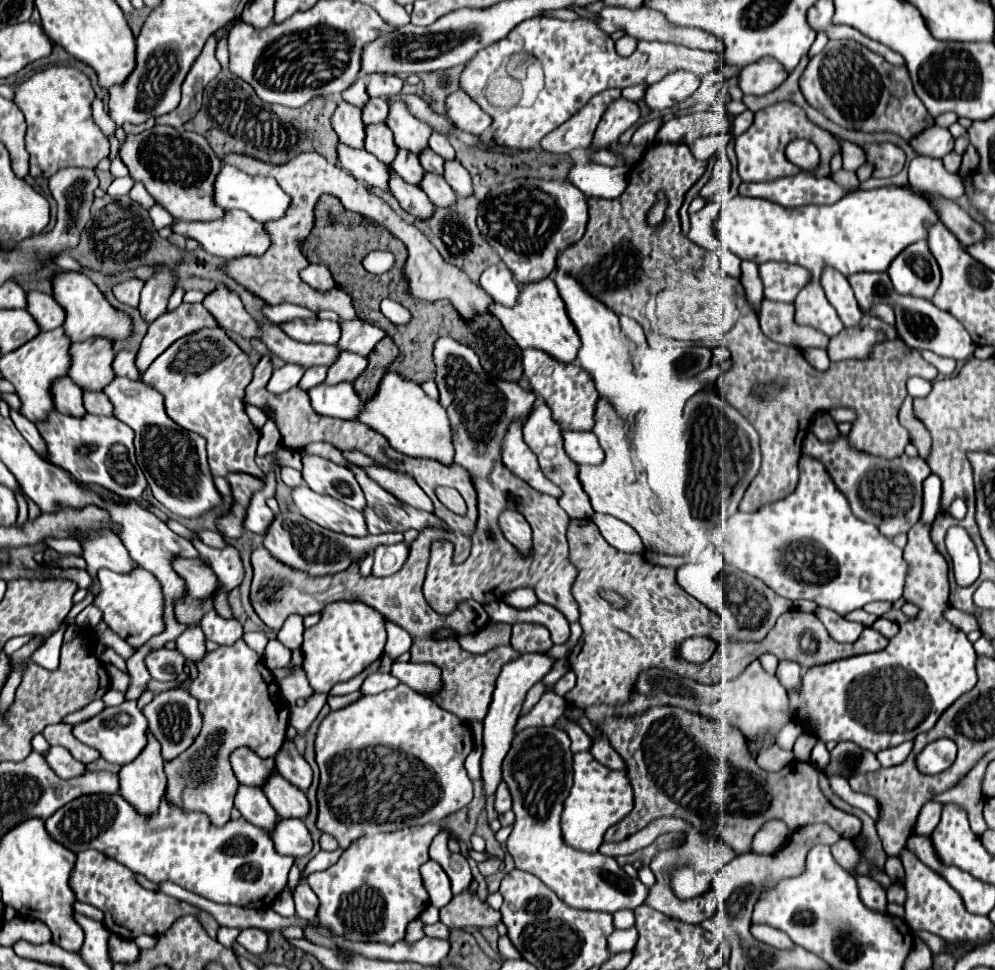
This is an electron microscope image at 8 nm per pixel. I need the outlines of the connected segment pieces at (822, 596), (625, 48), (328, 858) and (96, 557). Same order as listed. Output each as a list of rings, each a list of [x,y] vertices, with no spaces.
[[[803,454],[797,490],[753,512],[753,548],[737,548],[737,570],[763,580],[783,598],[805,598],[845,616],[875,600],[897,602],[909,564],[891,538],[851,512],[827,468]]]
[[[623,36],[623,38],[615,40],[615,48],[617,48],[617,52],[619,52],[621,56],[629,56],[629,54],[633,54],[633,50],[637,48],[637,40],[635,40],[633,36]]]
[[[337,848],[337,850],[333,850],[333,852],[323,852],[323,850],[321,850],[315,858],[311,858],[311,862],[307,864],[305,874],[309,876],[311,872],[317,872],[317,870],[325,870],[325,868],[329,868],[339,856],[341,856],[341,848]]]
[[[99,534],[83,544],[83,558],[87,562],[87,571],[91,572],[93,583],[97,580],[97,570],[109,568],[113,572],[129,572],[137,564],[131,560],[127,548],[113,534]]]

